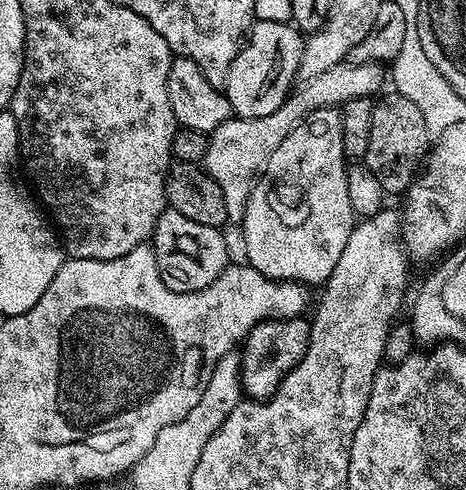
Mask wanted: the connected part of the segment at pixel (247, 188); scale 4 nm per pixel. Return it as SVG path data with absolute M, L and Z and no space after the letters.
M344 62L325 70L325 74L317 74L317 78L300 83L287 95L285 102L281 102L273 114L265 114L265 118L235 116L221 122L221 126L207 136L207 153L201 164L206 174L221 188L228 221L242 221L255 185L267 168L267 159L277 146L281 146L281 142L285 142L285 138L289 138L295 125L302 124L313 110L334 108L362 96L374 97L383 80L385 84L385 72L380 65Z

